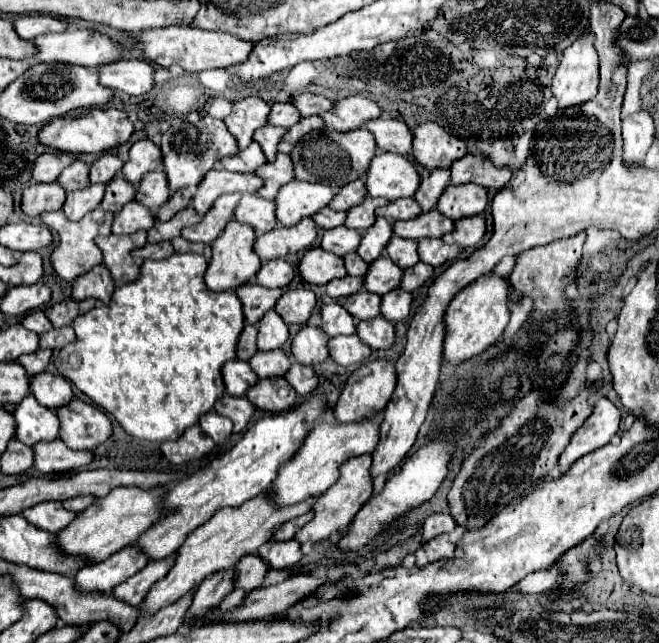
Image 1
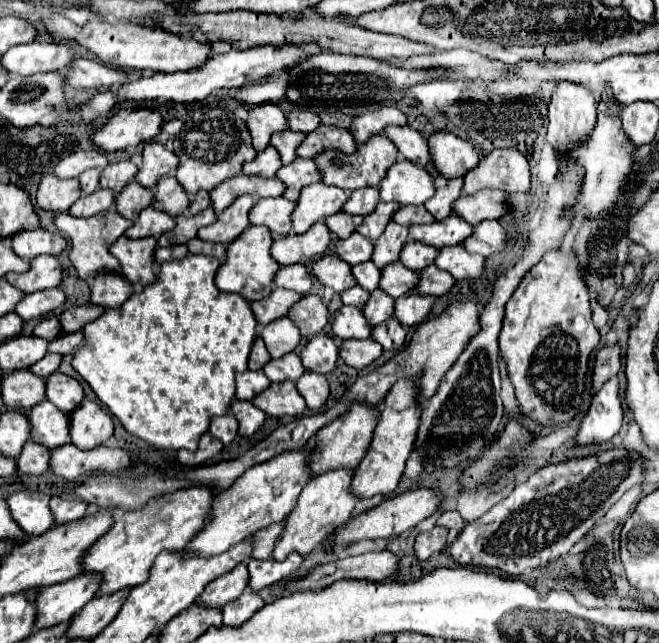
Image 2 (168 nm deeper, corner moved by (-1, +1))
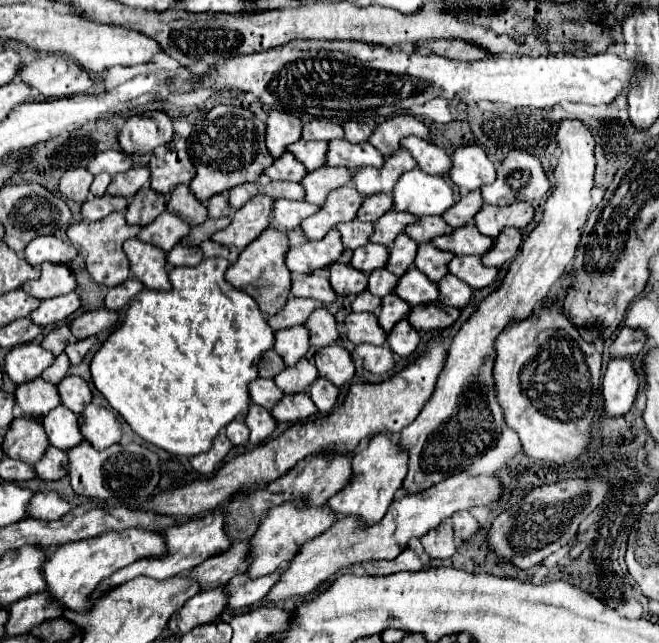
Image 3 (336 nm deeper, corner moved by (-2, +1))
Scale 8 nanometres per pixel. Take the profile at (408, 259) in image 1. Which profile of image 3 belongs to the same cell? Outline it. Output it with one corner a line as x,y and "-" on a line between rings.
421,244
419,246
419,252
417,252
417,258
415,258
415,266
427,274
427,278
431,282
437,282
441,280
445,274
449,274
449,268
447,264
451,262
453,254
451,252
445,252
445,250
439,250
437,246
433,244

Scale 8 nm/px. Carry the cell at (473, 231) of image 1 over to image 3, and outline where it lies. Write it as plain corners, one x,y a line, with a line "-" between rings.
505,228
505,230
495,238
493,250
483,256
483,264
485,264
485,266
497,266
497,268
501,268
503,264
511,262
511,260
517,256
521,242
523,242
521,230

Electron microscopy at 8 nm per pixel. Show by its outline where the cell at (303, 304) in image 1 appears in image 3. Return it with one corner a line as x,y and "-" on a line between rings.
323,306
311,314
311,318
307,320
307,328
311,334
311,346
313,348
325,348
339,338
335,316

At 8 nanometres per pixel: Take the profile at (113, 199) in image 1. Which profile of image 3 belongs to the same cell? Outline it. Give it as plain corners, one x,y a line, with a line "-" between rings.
141,190
129,200
129,206
125,210
127,224
147,226
165,212
165,206
167,206
167,196
159,196
157,192
153,194
153,190

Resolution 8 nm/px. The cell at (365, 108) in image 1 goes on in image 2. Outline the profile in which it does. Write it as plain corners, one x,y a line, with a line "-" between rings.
382,106
378,110
372,110
372,112
362,112
358,116
354,116
352,120
352,126
350,126
350,134
354,136
354,140
358,144
366,142
372,134
378,134
382,132
386,126
390,124
406,124
406,114
402,114
398,108
388,108
388,106

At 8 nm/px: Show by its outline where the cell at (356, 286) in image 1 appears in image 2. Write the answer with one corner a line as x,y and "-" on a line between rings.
352,286
352,288
348,288
346,292
342,292
340,294
342,296
342,302
344,304
352,304
352,306
362,306
366,300
368,300
368,296
370,296
370,292
366,292
362,286

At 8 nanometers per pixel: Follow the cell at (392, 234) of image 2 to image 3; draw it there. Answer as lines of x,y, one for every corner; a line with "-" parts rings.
399,234
397,240
393,242
393,246
389,248
387,270
393,272
395,276
403,276
403,272
407,272
407,270
413,268
417,248
419,246
407,234

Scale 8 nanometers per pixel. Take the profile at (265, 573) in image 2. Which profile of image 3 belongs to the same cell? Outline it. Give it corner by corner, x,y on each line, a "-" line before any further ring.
277,570
271,576
263,576
257,580
251,580
245,574
233,576
225,586
225,594
227,594
225,610
227,612
239,612
239,610
251,608
253,604
263,600
267,596
267,592
273,588
273,584
279,580
281,572
283,570

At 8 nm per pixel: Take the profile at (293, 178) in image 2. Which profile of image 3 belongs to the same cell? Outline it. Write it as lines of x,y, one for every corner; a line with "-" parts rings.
319,168
315,172
309,172
303,178
303,188
307,192
305,200
311,204
323,204
325,198
329,196
329,192
333,192
335,188
341,188
345,184
349,184
353,180
353,170
349,168

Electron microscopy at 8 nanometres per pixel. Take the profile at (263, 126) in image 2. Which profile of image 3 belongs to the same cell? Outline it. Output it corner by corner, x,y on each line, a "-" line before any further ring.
273,110
267,118
267,148
273,158
283,156
287,146
301,138
303,124
295,114

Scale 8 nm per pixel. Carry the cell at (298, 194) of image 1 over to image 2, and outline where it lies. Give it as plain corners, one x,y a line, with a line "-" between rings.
316,182
302,188
296,208
292,212
292,230
296,234
304,234
314,222
340,212
348,196
350,196
348,190
334,188
324,182

